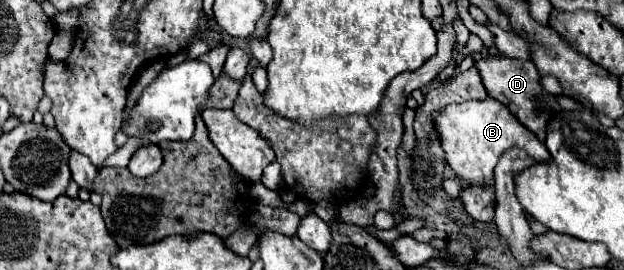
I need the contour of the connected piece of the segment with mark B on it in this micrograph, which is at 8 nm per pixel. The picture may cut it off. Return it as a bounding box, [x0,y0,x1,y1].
[437,97,551,187]

